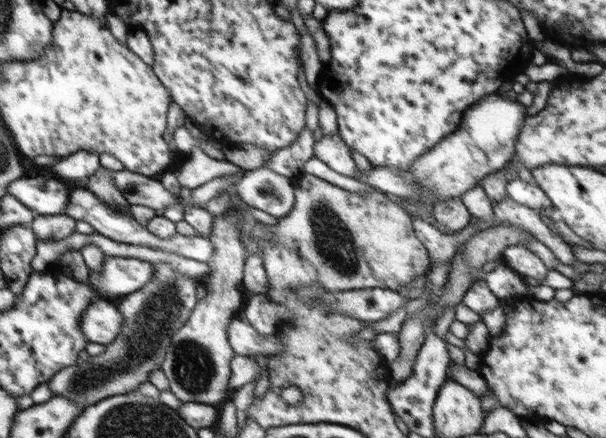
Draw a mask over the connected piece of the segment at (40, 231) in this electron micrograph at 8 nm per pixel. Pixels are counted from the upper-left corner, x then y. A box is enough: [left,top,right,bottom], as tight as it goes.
[29,213,76,242]

